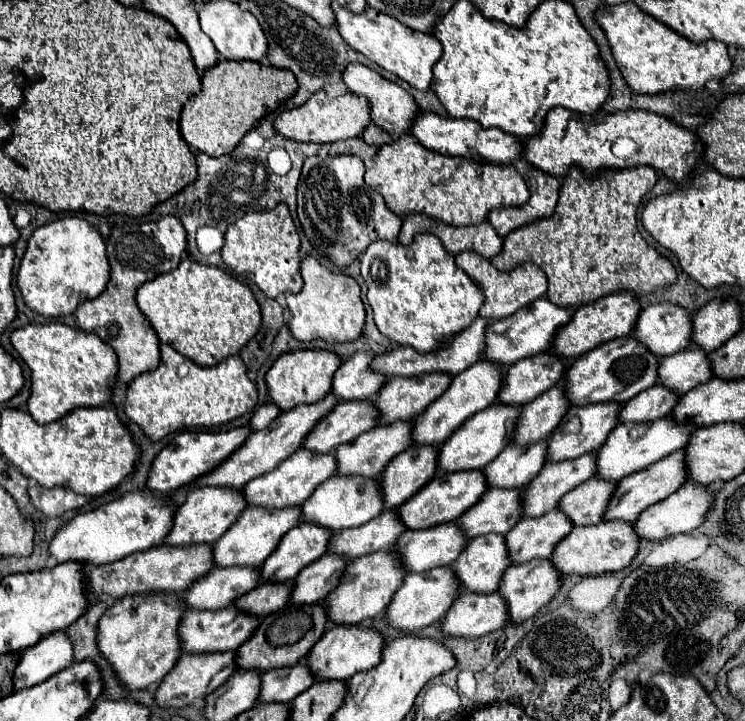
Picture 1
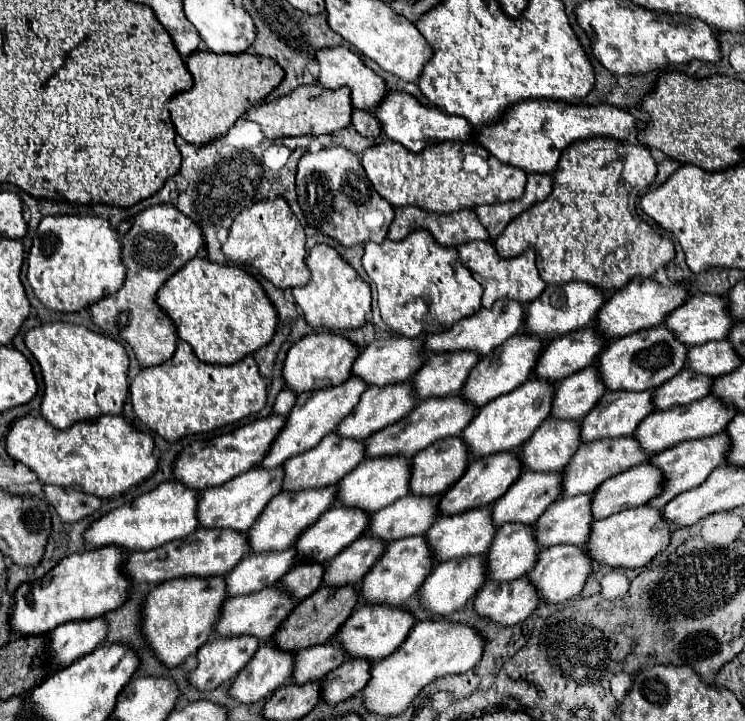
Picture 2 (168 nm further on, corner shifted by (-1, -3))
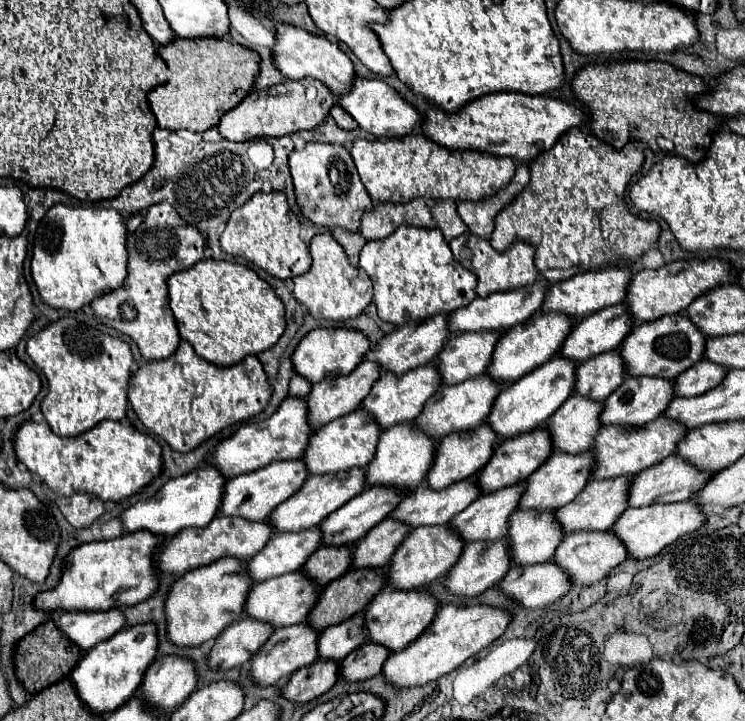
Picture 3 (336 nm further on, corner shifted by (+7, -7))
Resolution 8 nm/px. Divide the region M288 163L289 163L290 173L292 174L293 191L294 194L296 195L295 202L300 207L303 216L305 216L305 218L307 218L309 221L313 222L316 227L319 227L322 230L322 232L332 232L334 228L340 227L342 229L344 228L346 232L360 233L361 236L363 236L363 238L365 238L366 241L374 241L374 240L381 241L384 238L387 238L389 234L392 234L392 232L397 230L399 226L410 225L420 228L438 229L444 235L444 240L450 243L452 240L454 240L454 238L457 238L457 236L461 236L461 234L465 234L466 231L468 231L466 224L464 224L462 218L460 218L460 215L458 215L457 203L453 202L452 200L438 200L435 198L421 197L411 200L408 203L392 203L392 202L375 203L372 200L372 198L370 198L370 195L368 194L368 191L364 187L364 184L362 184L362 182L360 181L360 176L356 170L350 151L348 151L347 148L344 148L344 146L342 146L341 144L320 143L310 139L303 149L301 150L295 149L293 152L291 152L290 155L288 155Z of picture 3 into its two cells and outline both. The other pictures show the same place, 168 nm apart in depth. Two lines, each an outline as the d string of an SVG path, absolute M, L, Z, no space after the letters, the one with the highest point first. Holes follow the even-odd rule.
M310 139L303 149L295 149L288 155L292 174L293 191L301 213L319 227L322 232L344 228L346 232L359 233L362 215L374 208L354 165L352 155L341 144L320 143Z
M421 197L411 200L408 203L374 203L374 208L370 211L366 211L366 213L362 215L362 225L359 233L366 241L381 241L402 225L438 229L442 232L444 240L448 243L468 231L466 224L464 224L462 218L458 215L456 202L452 200Z

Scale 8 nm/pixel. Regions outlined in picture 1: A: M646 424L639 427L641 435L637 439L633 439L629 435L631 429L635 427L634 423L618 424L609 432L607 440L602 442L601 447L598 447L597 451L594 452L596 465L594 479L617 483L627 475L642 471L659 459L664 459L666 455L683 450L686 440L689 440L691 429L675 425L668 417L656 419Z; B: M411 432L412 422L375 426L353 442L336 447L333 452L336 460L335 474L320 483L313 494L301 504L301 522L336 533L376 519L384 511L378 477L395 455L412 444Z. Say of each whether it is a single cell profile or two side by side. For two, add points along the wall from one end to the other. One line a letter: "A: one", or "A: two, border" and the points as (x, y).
A: one
B: two, border (334, 475), (356, 476), (377, 478)

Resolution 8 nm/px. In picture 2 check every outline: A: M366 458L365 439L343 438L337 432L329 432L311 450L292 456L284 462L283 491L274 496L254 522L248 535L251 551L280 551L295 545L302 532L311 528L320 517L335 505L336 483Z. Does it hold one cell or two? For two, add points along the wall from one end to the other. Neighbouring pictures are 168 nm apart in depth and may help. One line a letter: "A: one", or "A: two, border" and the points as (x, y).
A: two, border (335, 484), (330, 483), (323, 487), (299, 489), (293, 492), (289, 490), (283, 491)

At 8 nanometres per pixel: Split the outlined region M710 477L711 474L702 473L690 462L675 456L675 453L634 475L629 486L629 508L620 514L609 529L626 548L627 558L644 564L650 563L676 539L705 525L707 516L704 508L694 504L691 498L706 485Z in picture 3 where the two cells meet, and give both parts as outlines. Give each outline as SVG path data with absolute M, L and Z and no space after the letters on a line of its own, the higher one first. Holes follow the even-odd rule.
M675 456L664 458L655 466L650 466L642 473L634 475L632 483L629 486L628 507L644 507L652 504L672 504L674 502L683 502L684 500L694 498L706 482L709 481L711 474L702 473L685 459Z
M688 499L672 504L629 507L616 519L609 532L622 542L626 548L627 558L646 564L658 558L676 539L689 535L705 525L707 516L703 509Z

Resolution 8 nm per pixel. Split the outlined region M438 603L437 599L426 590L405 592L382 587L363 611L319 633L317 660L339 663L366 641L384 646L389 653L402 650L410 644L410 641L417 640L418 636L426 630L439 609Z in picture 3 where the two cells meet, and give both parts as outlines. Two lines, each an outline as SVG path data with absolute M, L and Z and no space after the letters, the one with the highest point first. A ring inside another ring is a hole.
M382 587L375 594L371 602L363 610L363 618L367 628L367 641L384 646L389 653L404 649L410 641L417 640L418 636L426 630L434 619L439 609L438 601L426 590L394 590L390 587Z
M363 611L353 618L330 626L319 633L317 641L318 658L320 661L341 662L346 655L367 641L367 628L363 618Z

